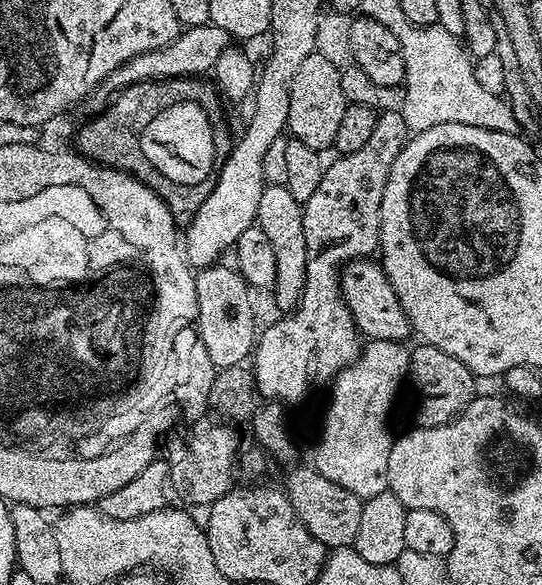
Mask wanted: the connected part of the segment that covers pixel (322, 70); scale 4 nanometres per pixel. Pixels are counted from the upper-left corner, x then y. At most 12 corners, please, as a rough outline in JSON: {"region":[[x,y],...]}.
{"region":[[320,53],[290,84],[286,130],[324,152],[342,112],[341,67]]}

